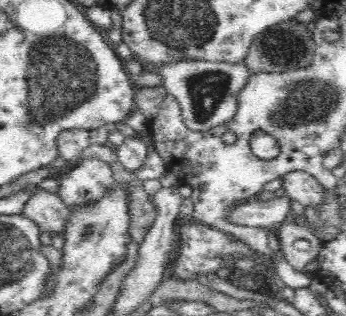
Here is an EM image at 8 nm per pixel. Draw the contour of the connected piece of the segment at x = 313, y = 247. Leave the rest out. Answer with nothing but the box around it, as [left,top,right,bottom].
[276,210,323,273]

